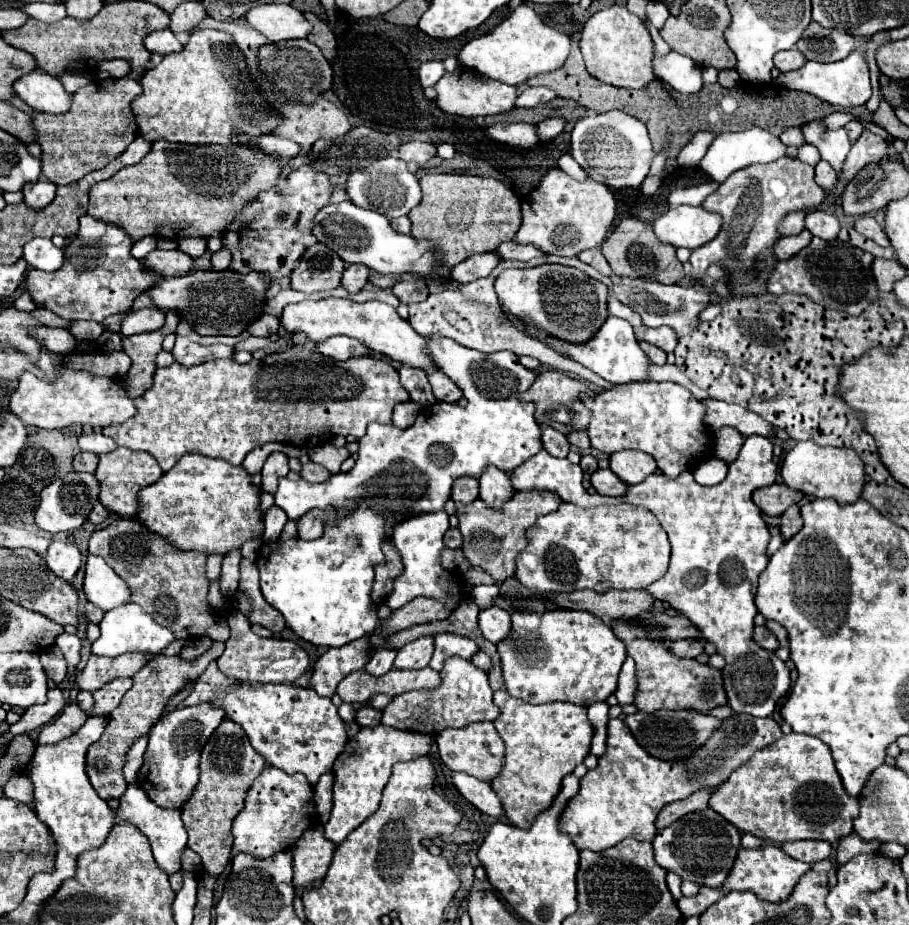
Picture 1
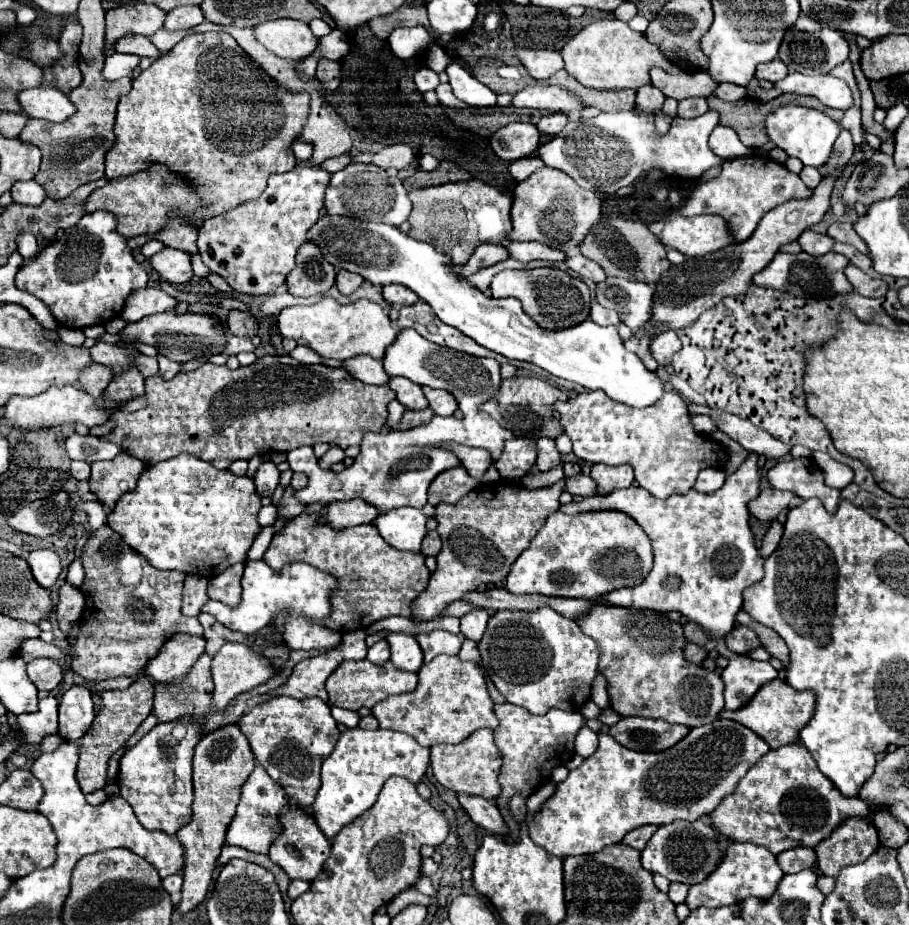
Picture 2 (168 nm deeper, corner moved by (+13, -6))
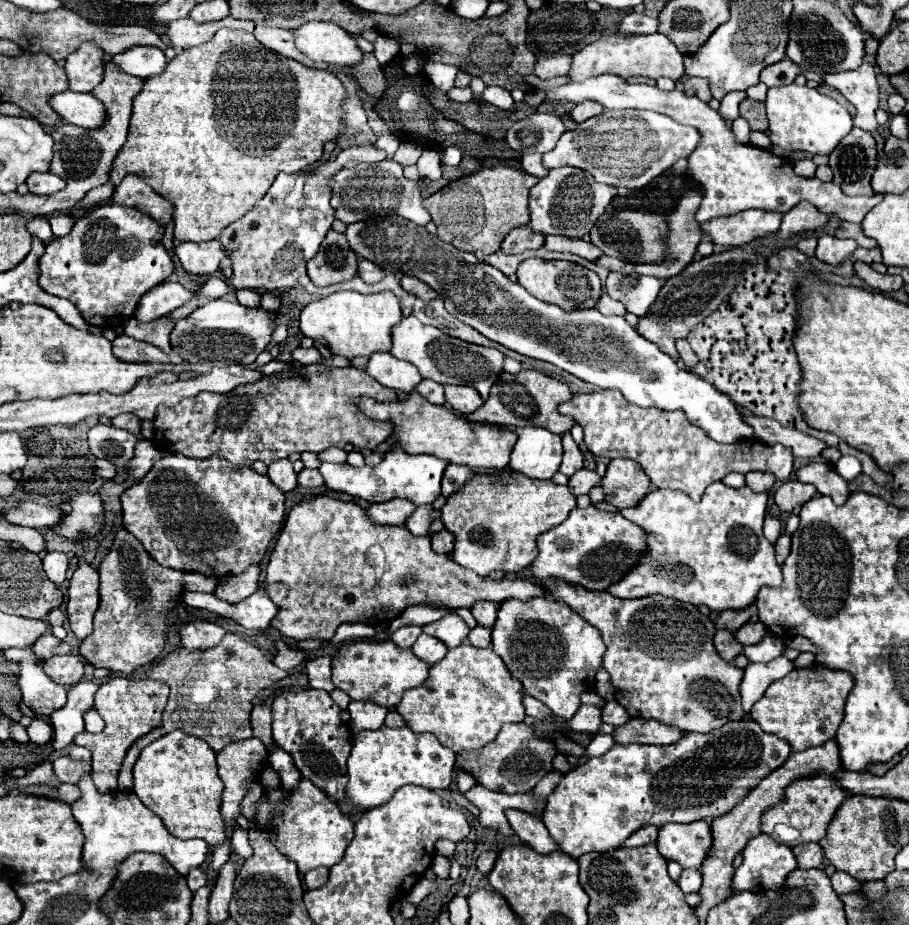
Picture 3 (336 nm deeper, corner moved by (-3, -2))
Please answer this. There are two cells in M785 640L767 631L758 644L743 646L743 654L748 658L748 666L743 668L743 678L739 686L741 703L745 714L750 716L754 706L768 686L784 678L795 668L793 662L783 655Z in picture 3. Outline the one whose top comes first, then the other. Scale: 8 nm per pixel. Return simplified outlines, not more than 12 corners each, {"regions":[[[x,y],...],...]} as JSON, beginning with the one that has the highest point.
{"regions":[[[767,631],[758,644],[743,646],[749,662],[783,655],[785,640]],[[784,655],[749,662],[739,686],[745,714],[794,668]]]}

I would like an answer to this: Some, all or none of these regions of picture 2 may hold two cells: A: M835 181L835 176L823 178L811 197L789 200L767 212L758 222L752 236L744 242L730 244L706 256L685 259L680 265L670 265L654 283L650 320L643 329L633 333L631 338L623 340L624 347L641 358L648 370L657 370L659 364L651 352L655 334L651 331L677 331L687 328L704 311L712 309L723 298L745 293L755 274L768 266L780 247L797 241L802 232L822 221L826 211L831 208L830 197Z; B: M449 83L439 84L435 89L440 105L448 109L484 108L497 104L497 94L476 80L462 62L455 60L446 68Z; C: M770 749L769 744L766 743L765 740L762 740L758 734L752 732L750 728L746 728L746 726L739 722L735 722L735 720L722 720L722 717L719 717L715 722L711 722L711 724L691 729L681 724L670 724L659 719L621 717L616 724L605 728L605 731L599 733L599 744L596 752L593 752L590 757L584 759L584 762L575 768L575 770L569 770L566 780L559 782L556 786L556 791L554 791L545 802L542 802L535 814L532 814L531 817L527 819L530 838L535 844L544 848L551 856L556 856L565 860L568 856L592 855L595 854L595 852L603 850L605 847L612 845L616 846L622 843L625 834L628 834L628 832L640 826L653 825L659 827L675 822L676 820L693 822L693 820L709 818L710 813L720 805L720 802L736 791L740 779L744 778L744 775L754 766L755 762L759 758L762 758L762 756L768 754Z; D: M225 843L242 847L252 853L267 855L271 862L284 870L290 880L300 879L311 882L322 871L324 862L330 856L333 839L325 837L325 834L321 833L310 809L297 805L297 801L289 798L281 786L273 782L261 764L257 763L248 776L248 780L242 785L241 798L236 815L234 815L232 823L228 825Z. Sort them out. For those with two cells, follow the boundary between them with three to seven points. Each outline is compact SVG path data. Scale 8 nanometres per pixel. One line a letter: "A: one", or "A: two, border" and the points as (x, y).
A: one
B: two, border (449, 83), (452, 92), (469, 106)
C: two, border (689, 729), (678, 742), (662, 751), (631, 749), (622, 745), (604, 731)
D: two, border (289, 798), (277, 818), (280, 824), (280, 831), (271, 841), (267, 855)

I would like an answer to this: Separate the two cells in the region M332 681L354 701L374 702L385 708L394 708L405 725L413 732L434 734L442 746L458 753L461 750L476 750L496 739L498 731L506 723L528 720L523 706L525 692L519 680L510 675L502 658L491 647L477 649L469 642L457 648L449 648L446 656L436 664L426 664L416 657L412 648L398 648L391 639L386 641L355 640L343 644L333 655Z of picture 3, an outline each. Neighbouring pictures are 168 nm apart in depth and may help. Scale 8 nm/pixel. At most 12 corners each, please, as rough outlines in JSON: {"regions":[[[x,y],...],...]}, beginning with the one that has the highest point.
{"regions":[[[355,640],[332,681],[354,701],[394,708],[430,665],[412,648]],[[465,642],[395,710],[458,753],[526,722],[519,680]]]}

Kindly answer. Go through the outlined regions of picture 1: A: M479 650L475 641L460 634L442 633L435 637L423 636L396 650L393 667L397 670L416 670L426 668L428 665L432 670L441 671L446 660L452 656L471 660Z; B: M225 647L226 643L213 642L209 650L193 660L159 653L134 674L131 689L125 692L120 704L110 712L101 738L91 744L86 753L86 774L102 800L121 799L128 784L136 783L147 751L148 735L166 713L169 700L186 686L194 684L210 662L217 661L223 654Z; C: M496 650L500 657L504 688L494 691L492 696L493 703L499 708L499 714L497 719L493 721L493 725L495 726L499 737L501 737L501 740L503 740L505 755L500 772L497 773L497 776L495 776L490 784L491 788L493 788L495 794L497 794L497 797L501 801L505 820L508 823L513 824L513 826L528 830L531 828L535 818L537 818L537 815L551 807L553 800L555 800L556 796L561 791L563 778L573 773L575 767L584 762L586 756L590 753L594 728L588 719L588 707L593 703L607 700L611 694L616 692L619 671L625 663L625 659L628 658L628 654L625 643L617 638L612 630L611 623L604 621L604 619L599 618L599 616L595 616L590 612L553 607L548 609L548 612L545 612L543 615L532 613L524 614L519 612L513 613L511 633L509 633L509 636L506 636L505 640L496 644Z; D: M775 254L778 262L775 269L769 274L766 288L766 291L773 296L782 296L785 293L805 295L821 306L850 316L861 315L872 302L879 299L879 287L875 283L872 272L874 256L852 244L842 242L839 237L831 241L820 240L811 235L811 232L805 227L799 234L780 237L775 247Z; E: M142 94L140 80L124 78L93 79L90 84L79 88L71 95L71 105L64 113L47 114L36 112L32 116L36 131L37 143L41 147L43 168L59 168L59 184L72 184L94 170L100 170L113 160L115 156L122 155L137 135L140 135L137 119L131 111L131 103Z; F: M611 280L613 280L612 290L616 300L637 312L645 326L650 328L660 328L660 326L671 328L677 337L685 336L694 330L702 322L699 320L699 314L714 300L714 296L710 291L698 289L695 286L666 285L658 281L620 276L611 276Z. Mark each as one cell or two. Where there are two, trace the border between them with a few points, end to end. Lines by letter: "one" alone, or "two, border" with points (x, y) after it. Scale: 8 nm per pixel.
A: two, border (434, 637), (433, 651), (428, 665)
B: two, border (147, 735), (141, 735), (130, 746), (125, 756), (122, 769), (123, 777), (128, 783)
C: two, border (503, 689), (514, 697), (519, 697), (534, 704), (562, 700), (587, 707)
D: two, border (814, 237), (795, 255), (789, 259), (778, 261)
E: one
F: one

